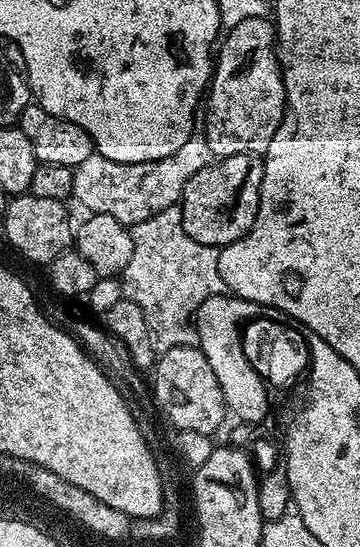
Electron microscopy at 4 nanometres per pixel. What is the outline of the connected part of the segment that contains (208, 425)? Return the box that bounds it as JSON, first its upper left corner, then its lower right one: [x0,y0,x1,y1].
[151,345,227,435]

